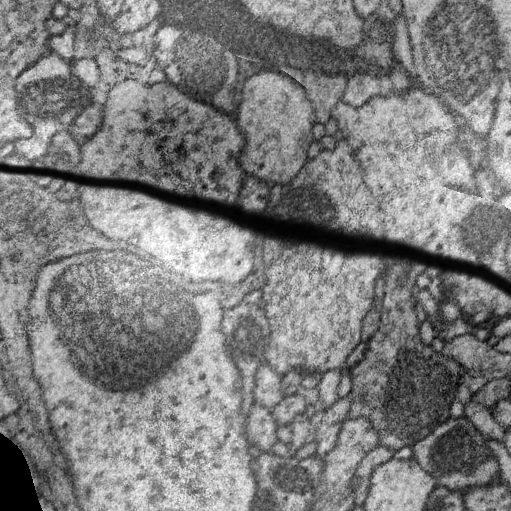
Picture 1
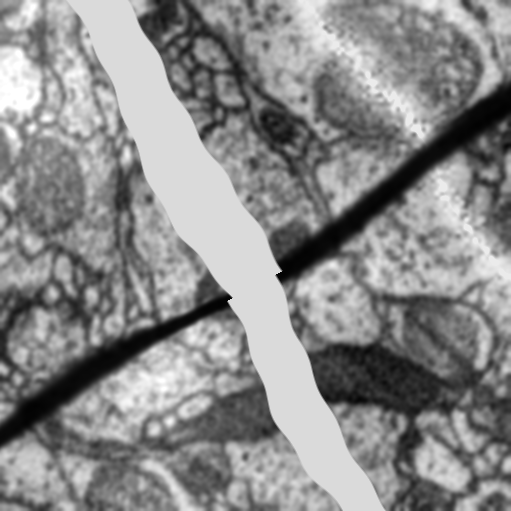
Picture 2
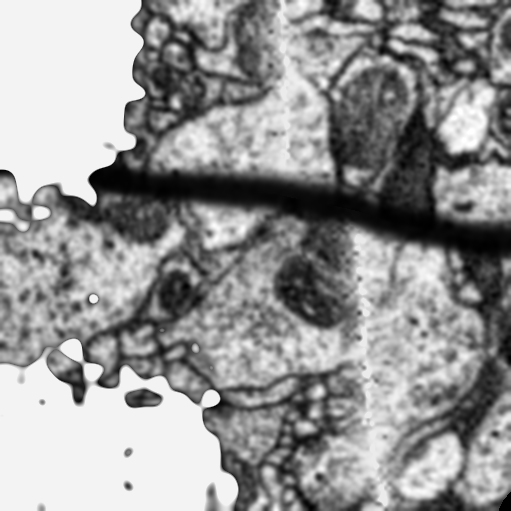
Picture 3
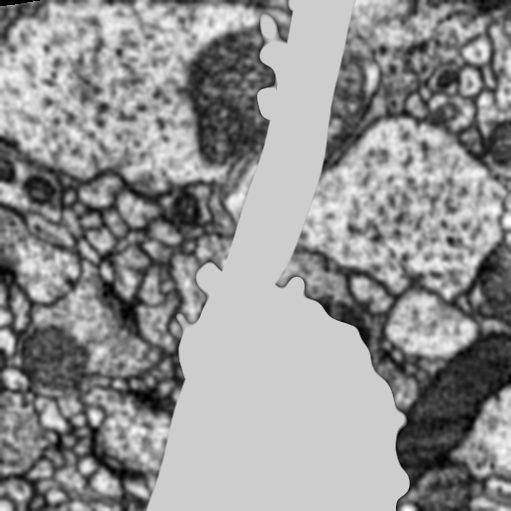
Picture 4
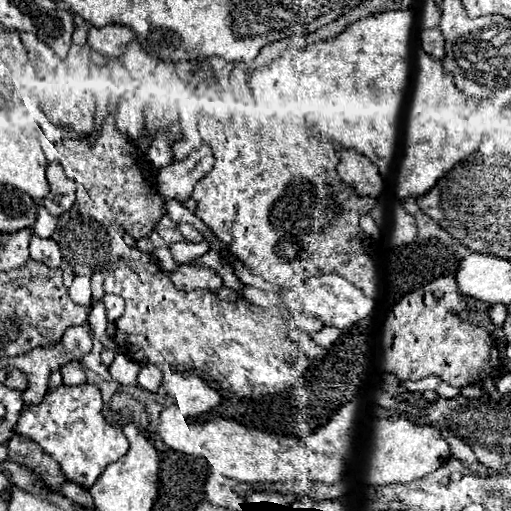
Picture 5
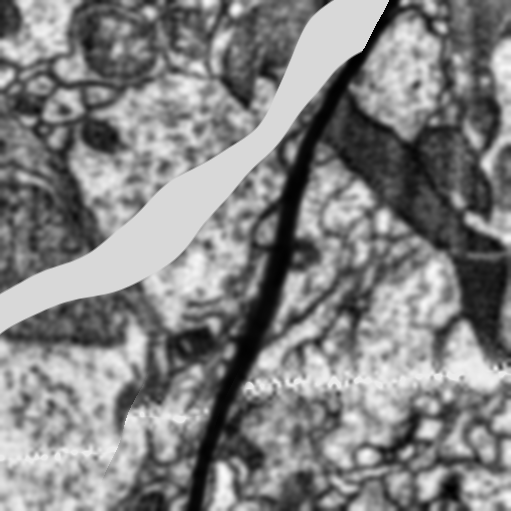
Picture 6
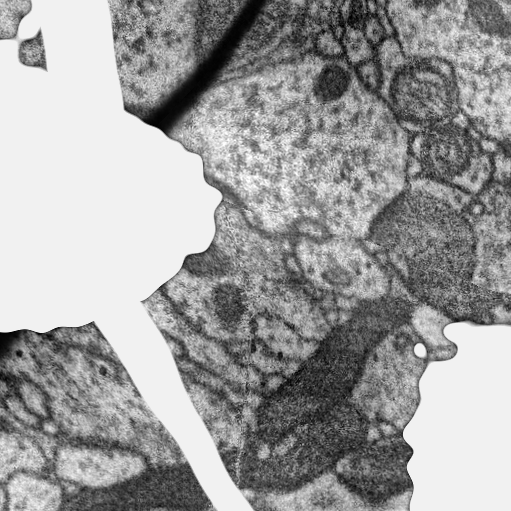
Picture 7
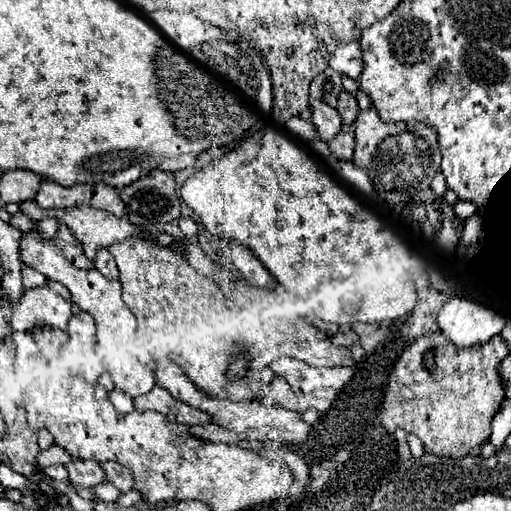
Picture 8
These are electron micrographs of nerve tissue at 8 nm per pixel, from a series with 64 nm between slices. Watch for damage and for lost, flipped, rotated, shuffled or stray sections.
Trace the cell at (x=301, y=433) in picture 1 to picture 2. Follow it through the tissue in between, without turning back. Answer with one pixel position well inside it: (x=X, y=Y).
(x=181, y=77)

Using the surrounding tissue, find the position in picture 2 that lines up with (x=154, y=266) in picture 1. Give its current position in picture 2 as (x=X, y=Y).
(x=399, y=140)

